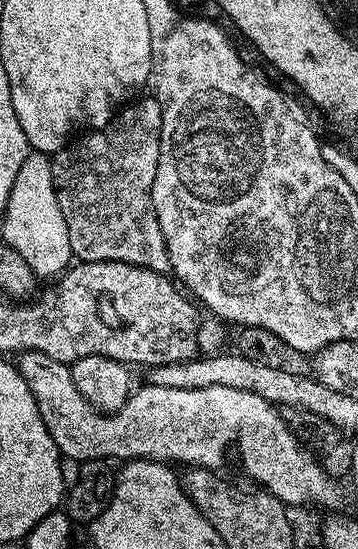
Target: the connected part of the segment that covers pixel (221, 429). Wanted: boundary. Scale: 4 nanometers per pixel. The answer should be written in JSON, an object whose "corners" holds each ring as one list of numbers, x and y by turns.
{"corners":[[28,350,19,353,16,358,16,365,20,376,24,376,24,384,28,384,28,388,32,388,32,396,36,396,36,408,40,408,40,416,44,420,44,428,48,428,48,436,52,436,52,440,56,444,59,454,63,458,71,458,77,462,91,462,97,458,103,460,115,460,114,458,122,458,121,460,149,460,151,462,165,462,167,464,175,464,174,462,183,462,186,468,201,468,203,470,217,471,218,466,222,466,226,462,226,453,229,452,230,446,238,446,238,458,242,461,242,470,254,482,259,482,261,489,267,494,276,496,285,502,287,507,294,506,330,506,326,508,334,508,338,501,342,498,342,490,339,479,334,478,322,467,322,463,317,457,304,445,301,438,290,429,289,424,280,416,278,407,273,406,268,400,264,400,260,396,256,396,256,392,244,392,244,388,224,388,223,386,213,386,212,388,164,388,163,386,151,386,142,384,142,387,135,389,131,393,130,399,127,400,119,410,115,410,113,414,104,414,101,410,97,410,92,404,88,404,88,400,84,400,84,396,80,396,80,392,76,388,76,384,72,384,72,372,69,365,60,360,52,360,52,356,44,356,44,352,36,352]]}

